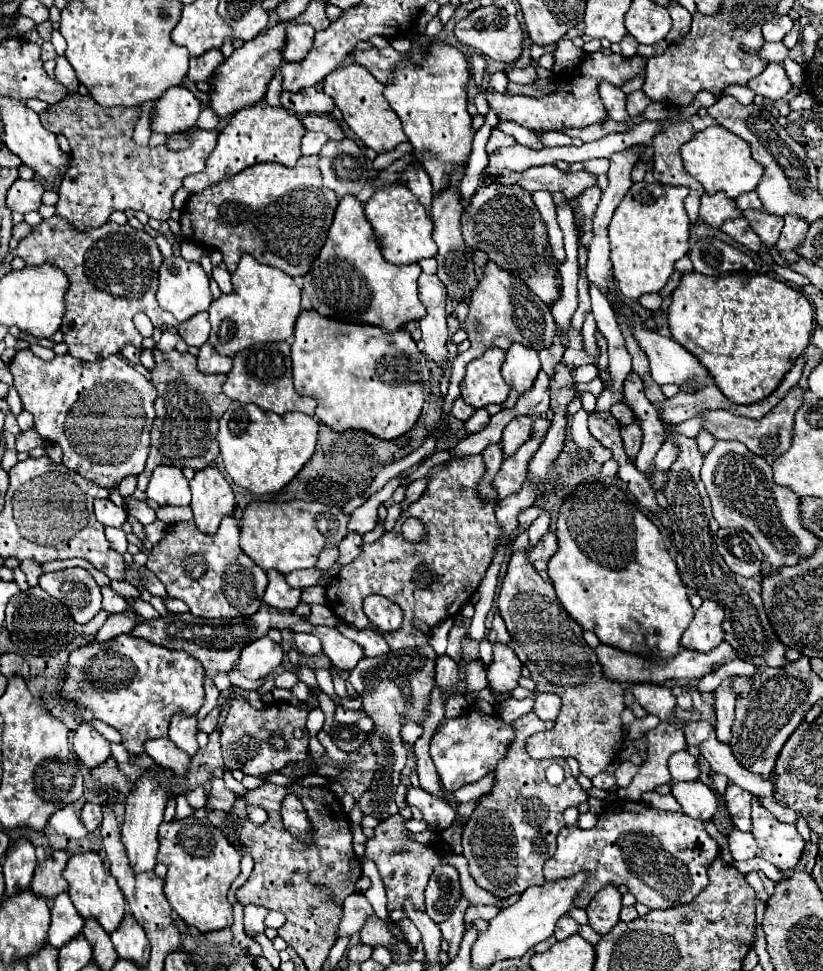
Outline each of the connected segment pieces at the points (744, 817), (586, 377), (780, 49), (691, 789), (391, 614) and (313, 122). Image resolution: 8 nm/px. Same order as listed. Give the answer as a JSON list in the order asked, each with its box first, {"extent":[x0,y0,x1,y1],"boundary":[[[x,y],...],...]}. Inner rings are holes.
[{"extent":[725,785,751,831],"boundary":[[[729,785],[725,799],[731,813],[731,819],[739,831],[751,831],[751,793],[743,791],[737,785]]]},{"extent":[573,365,597,383],"boundary":[[[581,365],[581,367],[575,367],[575,371],[573,371],[573,379],[577,383],[589,383],[595,377],[597,377],[597,367],[595,365]]]},{"extent":[757,43,789,63],"boundary":[[[765,43],[757,51],[757,55],[767,63],[783,63],[787,59],[787,53],[789,53],[789,49],[783,43]]]},{"extent":[671,781,717,821],"boundary":[[[701,781],[671,783],[671,795],[681,803],[683,813],[693,819],[711,821],[717,813],[717,797]]]},{"extent":[363,595,403,631],"boundary":[[[369,595],[363,601],[363,611],[379,631],[397,631],[401,627],[403,609],[387,597]]]},{"extent":[301,115,345,141],"boundary":[[[305,115],[305,117],[301,117],[301,123],[303,123],[305,129],[323,131],[329,139],[335,139],[335,141],[345,137],[341,127],[339,127],[339,123],[329,115]]]}]

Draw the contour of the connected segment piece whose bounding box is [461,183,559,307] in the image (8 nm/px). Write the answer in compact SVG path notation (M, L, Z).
M491 183L485 189L479 189L471 205L465 211L465 217L461 219L461 231L463 241L471 249L481 249L489 255L493 263L497 263L501 269L513 273L515 277L521 277L525 285L545 303L553 305L559 301L557 297L557 277L553 277L553 267L549 267L549 261L545 261L545 249L549 249L551 261L557 265L557 257L553 255L553 249L549 245L547 225L537 211L531 193L525 193L525 189L517 185L501 185Z

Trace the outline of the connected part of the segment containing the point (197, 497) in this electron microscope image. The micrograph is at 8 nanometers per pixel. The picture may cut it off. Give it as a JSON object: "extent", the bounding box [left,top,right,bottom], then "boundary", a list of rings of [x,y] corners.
{"extent":[191,467,235,533],"boundary":[[[205,467],[191,479],[191,509],[195,525],[201,533],[217,533],[223,517],[231,515],[235,509],[231,485],[219,473],[217,467]]]}

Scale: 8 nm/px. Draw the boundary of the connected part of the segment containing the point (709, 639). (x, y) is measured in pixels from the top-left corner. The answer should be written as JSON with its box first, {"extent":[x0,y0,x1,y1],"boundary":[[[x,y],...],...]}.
{"extent":[681,599,725,651],"boundary":[[[705,599],[703,605],[695,611],[691,625],[681,637],[681,645],[697,651],[711,651],[723,643],[723,619],[725,611],[715,601]]]}

